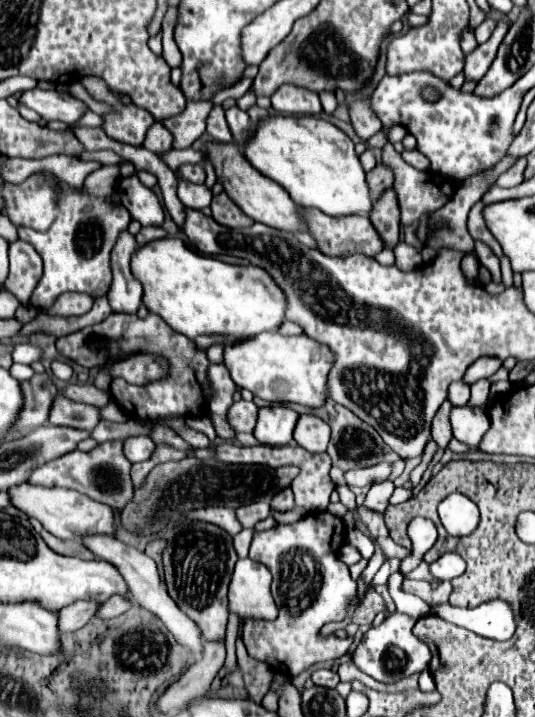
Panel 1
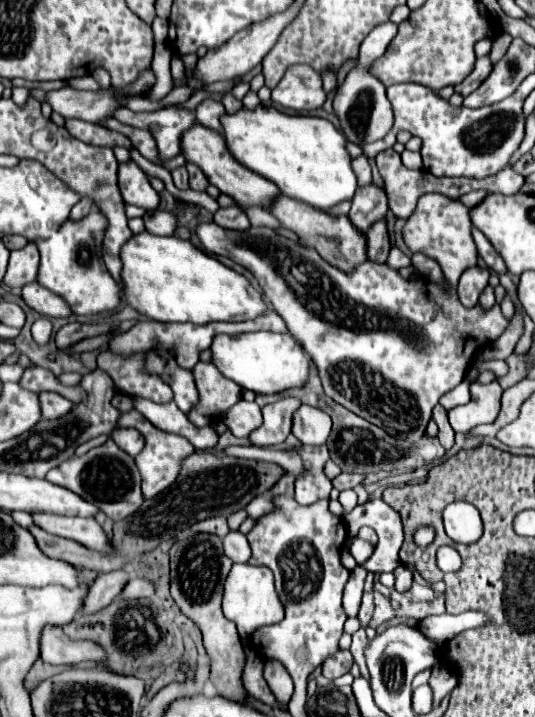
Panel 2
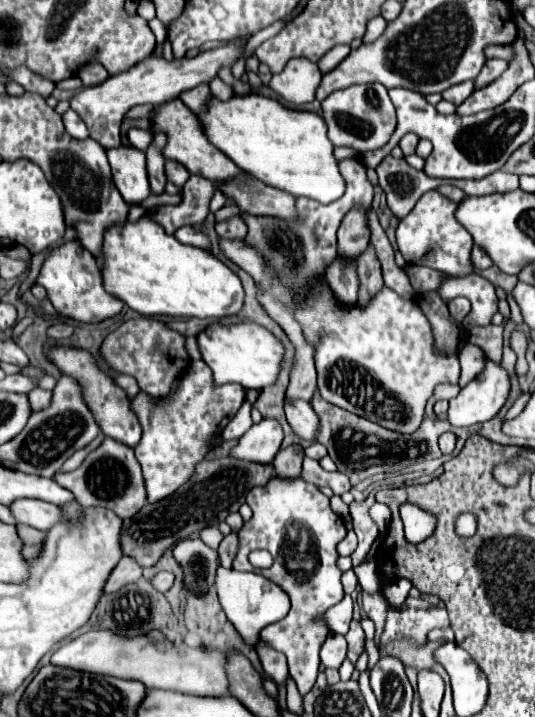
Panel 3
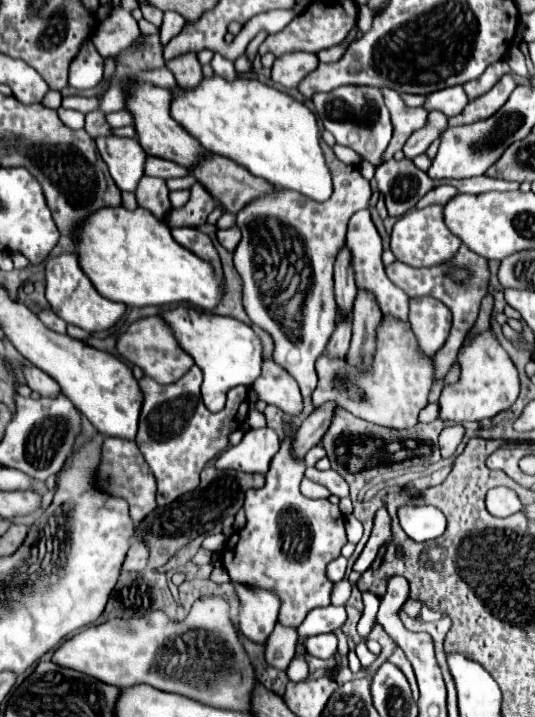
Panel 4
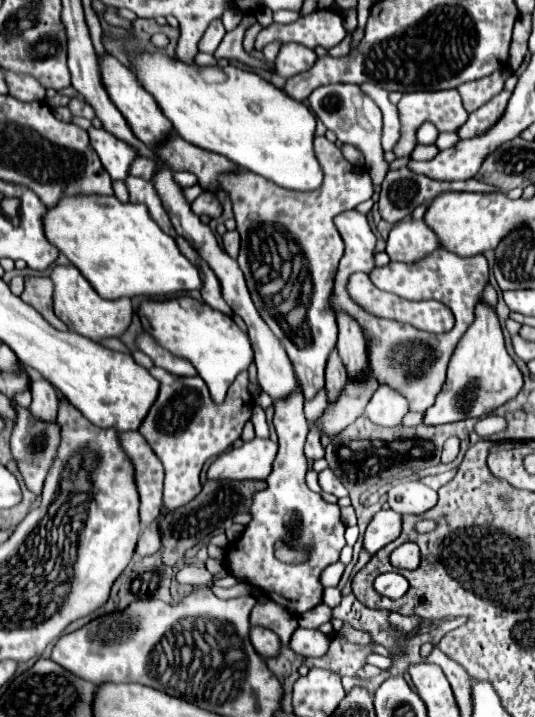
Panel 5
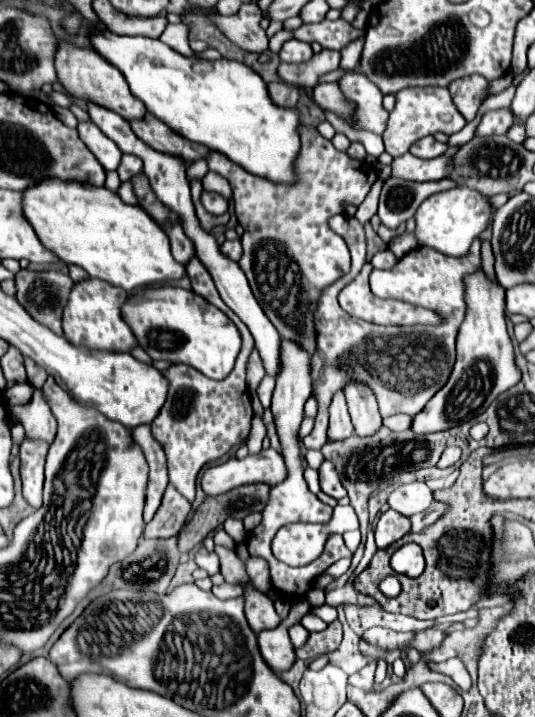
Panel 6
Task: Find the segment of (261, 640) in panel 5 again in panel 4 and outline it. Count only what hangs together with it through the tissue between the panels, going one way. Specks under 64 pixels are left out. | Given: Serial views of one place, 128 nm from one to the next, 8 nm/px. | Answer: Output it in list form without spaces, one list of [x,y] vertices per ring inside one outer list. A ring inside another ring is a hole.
[[[236,584],[236,594],[240,598],[238,604],[240,632],[256,644],[266,644],[278,620],[276,596],[272,596],[272,592],[268,590],[242,584]]]

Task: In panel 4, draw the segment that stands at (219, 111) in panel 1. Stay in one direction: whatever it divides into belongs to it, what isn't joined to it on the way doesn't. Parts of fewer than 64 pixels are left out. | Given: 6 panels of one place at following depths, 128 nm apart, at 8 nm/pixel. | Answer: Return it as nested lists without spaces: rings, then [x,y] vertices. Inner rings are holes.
[[[188,52],[184,56],[176,56],[166,62],[168,70],[174,74],[176,82],[182,88],[194,88],[202,80],[202,70],[196,52]]]

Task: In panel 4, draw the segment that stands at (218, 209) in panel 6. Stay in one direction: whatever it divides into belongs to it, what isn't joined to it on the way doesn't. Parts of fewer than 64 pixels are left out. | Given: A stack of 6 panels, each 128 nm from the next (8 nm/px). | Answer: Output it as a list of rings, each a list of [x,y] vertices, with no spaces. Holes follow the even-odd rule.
[[[194,184],[190,188],[192,196],[188,200],[188,204],[184,208],[178,208],[174,210],[174,214],[170,216],[170,222],[168,226],[192,226],[192,228],[198,228],[206,222],[208,214],[214,210],[214,198],[204,190],[202,184]]]

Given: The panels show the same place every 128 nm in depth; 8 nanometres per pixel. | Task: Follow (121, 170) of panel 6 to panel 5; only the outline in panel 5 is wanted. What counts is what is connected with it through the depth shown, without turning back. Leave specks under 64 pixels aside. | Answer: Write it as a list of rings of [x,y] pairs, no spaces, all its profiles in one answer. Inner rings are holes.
[[[138,156],[138,158],[134,158],[134,162],[130,164],[130,170],[128,170],[128,172],[130,172],[130,176],[138,176],[138,178],[142,178],[142,180],[152,180],[156,168],[158,168],[156,162]]]

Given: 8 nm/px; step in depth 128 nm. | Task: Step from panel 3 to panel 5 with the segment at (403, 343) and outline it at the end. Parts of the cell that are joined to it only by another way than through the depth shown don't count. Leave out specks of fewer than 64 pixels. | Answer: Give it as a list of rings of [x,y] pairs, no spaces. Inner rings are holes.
[[[380,386],[366,406],[366,416],[380,426],[398,426],[408,412],[408,402],[400,392],[392,392],[388,386]],[[322,390],[314,400],[306,400],[306,404],[304,404],[308,424],[314,426],[314,422],[324,414],[324,410],[326,410],[326,396],[324,396],[324,390]]]

